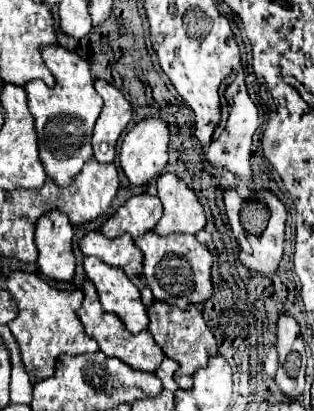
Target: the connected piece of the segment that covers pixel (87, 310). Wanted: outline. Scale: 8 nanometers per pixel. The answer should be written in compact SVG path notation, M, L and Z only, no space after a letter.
M85 280L85 284L83 284L83 294L85 294L85 300L83 300L83 306L81 306L81 310L79 310L77 314L79 314L79 320L81 320L83 326L85 326L85 334L97 340L101 352L103 352L105 356L109 356L109 358L111 358L111 356L113 356L113 358L119 358L121 362L125 362L127 366L131 366L131 368L135 368L135 370L155 372L155 368L159 368L159 364L163 362L165 354L163 354L163 350L155 344L151 332L149 332L149 330L143 330L143 332L139 332L139 334L131 334L131 332L127 332L125 324L123 324L115 314L103 312L101 304L99 304L99 300L97 300L97 290L95 290L95 286L93 286L89 280Z

